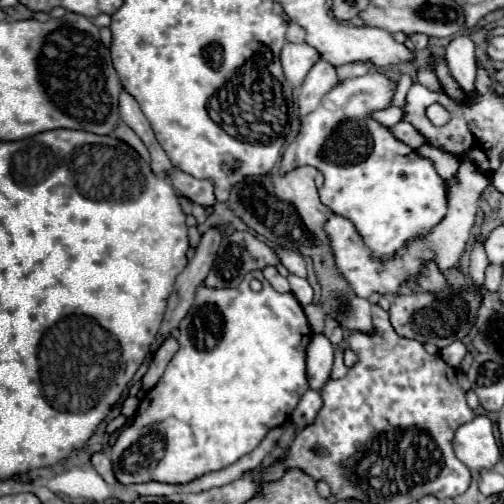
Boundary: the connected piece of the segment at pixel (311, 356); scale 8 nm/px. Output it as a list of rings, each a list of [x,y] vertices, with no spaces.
[[[314,334],[306,348],[308,384],[314,390],[320,390],[328,382],[332,362],[334,362],[334,348],[332,348],[330,340],[324,334]]]

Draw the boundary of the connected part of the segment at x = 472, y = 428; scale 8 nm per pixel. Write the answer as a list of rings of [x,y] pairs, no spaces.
[[[476,416],[472,422],[462,424],[454,436],[454,452],[456,452],[458,460],[464,462],[470,470],[494,468],[500,462],[500,448],[492,434],[492,422],[486,416]]]

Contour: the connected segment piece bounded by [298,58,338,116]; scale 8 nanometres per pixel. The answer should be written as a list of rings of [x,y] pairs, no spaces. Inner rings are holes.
[[[320,58],[312,66],[312,72],[308,72],[308,76],[300,88],[300,96],[298,96],[300,116],[306,116],[312,110],[316,110],[320,106],[320,100],[324,98],[324,94],[328,94],[336,84],[338,84],[336,68]]]

